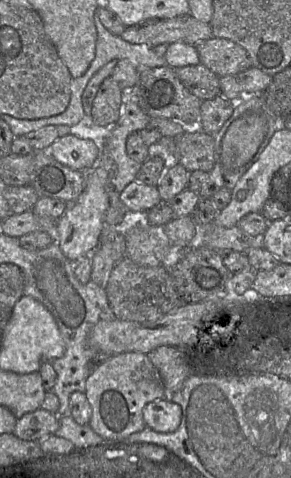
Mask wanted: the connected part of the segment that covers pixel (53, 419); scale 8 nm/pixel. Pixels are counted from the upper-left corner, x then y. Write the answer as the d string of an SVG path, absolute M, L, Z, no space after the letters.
M39 408L17 418L12 434L26 441L39 441L53 435L59 428L59 417L55 413Z

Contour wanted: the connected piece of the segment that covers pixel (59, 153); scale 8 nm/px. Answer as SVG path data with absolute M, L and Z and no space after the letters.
M73 134L57 138L48 151L62 165L77 171L91 168L99 156L97 145Z

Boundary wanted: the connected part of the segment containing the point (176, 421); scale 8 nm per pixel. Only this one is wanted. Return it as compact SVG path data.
M166 399L149 402L143 409L143 419L147 427L160 433L175 431L181 422L180 405Z

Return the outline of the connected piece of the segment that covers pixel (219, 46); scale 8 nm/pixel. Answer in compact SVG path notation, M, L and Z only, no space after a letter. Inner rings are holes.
M213 36L198 43L196 48L200 63L219 77L237 76L252 66L247 51L228 39Z

